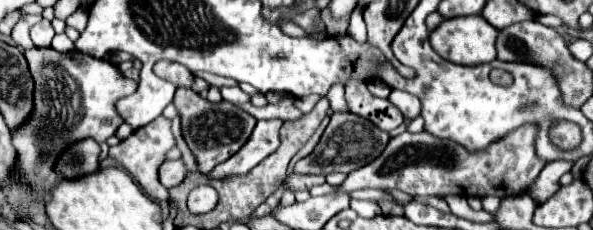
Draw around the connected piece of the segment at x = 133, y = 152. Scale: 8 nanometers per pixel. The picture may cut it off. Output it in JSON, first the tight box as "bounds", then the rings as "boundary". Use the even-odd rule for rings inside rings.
{"bounds":[110,116,176,200],"boundary":[[[158,116],[154,122],[134,130],[126,140],[122,140],[120,144],[110,148],[110,156],[134,176],[134,180],[146,190],[148,196],[152,196],[156,200],[168,200],[168,190],[162,188],[162,184],[160,184],[158,168],[166,160],[166,152],[176,146],[176,140],[174,140],[174,134],[172,134],[170,126],[172,126],[170,120],[166,120],[164,116]]]}

